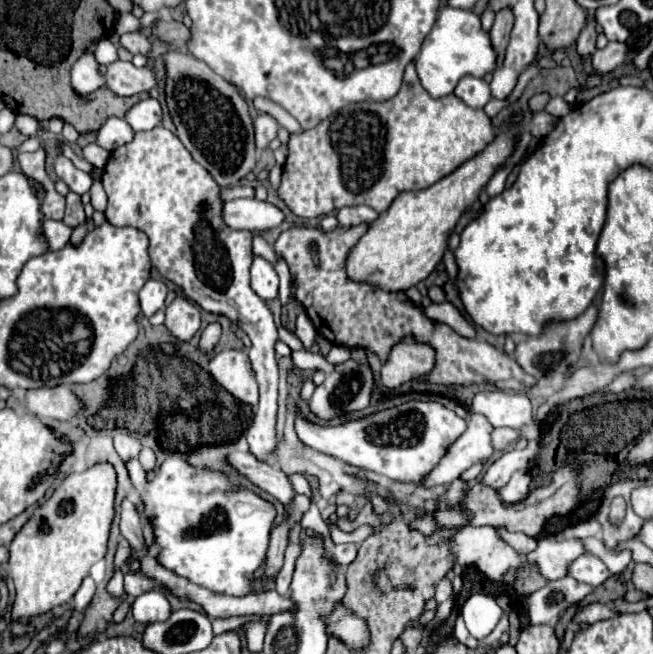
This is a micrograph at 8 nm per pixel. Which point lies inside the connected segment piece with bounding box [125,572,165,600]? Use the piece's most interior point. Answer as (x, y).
(135, 584)

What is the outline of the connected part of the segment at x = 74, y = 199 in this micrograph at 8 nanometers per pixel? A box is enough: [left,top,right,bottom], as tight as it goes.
[63,192,85,228]

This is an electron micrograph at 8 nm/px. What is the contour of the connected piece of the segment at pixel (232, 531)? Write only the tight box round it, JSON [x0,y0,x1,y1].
[125,458,275,596]

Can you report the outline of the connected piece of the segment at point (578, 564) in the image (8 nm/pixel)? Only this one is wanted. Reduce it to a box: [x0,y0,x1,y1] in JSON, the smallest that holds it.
[569,554,611,588]

